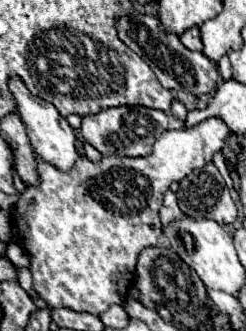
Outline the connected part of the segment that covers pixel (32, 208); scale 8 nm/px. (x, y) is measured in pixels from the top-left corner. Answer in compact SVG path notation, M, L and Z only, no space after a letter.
M212 116L190 130L168 130L156 144L148 158L120 158L104 156L98 164L80 156L70 172L62 172L38 158L40 184L26 186L26 192L16 204L18 240L30 252L30 272L34 276L34 290L52 308L72 308L76 312L100 314L112 304L122 304L133 285L138 254L146 246L156 246L162 234L158 210L164 192L172 182L186 178L192 170L212 162L212 156L226 144L230 128L222 118Z

